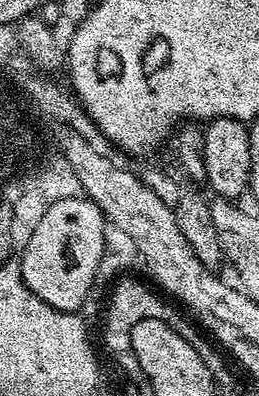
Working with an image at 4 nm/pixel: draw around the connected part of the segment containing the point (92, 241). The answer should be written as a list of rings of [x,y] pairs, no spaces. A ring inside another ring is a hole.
[[[65,199],[59,200],[55,204],[51,205],[49,209],[45,209],[40,217],[39,222],[37,222],[37,227],[33,229],[33,235],[29,239],[29,243],[25,244],[21,248],[21,257],[18,256],[17,262],[19,265],[19,275],[23,278],[23,284],[32,291],[37,297],[41,297],[41,301],[45,301],[45,305],[49,305],[53,309],[58,311],[70,311],[72,313],[78,312],[80,305],[85,301],[85,299],[92,294],[92,291],[96,286],[95,274],[97,273],[97,265],[99,259],[101,259],[102,245],[103,245],[103,219],[102,213],[100,211],[100,204],[96,202],[95,199]]]

